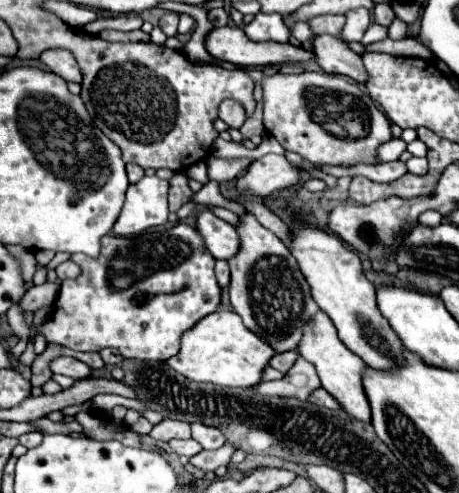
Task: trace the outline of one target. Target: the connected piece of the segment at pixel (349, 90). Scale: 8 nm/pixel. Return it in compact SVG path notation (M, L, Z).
M238 67L252 75L262 87L264 127L276 141L290 151L296 151L316 167L340 165L352 167L358 163L378 165L378 147L392 139L390 119L374 105L370 95L342 75L302 73L302 75L264 75L258 69Z

